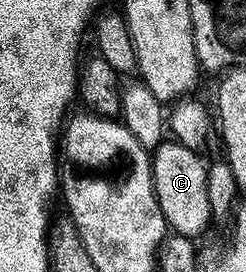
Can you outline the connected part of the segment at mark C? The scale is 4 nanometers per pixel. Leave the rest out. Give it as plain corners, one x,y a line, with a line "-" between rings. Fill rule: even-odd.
164,139
150,154
151,175
155,180
155,198
159,201
163,218
176,234
192,239
198,238
198,233
206,231
213,212
207,190
208,166
197,153
194,148
179,141

